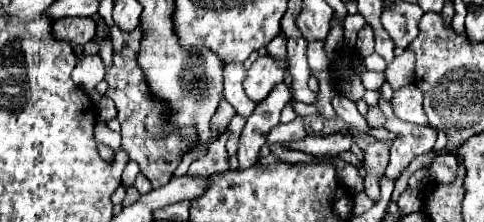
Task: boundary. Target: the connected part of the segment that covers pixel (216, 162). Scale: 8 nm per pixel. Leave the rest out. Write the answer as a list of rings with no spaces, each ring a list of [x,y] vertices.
[[[223,133],[215,145],[209,147],[209,151],[199,157],[197,161],[191,163],[189,173],[191,175],[215,175],[215,173],[225,173],[231,171],[229,167],[229,155],[225,151],[225,141],[227,141],[227,133]]]

